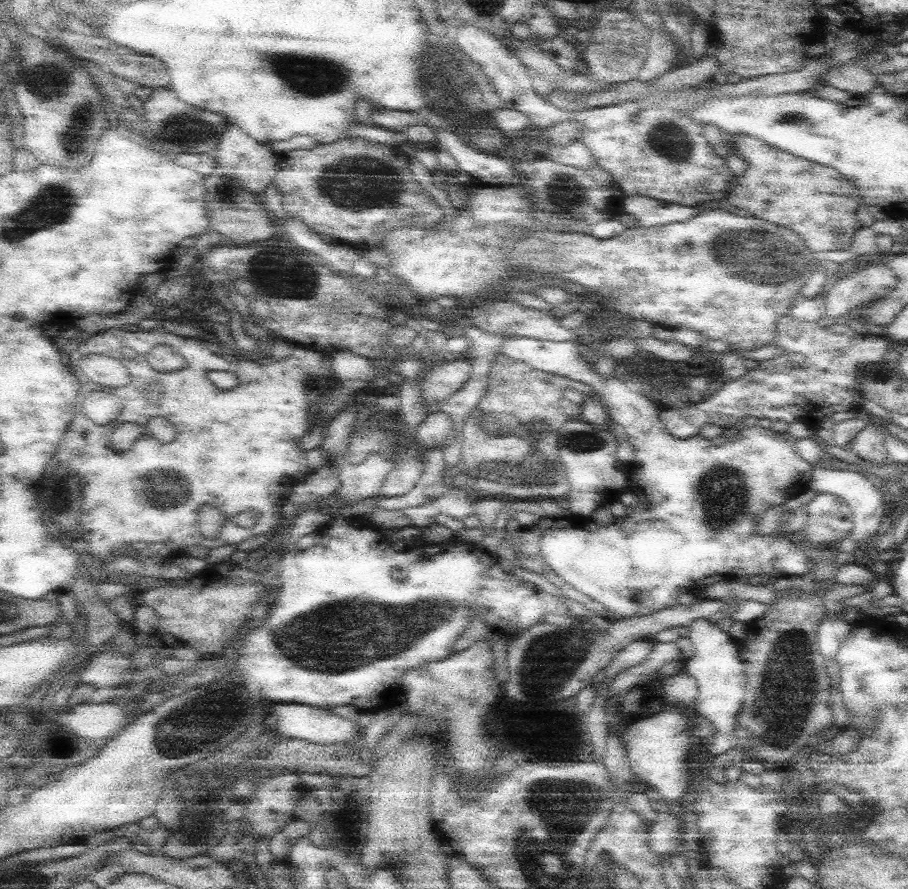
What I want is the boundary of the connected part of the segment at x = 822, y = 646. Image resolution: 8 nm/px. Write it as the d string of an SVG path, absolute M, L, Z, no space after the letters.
M839 616L835 620L823 620L819 626L819 650L825 658L825 662L833 662L837 658L837 652L841 648L841 642L847 638L851 630L851 620Z

